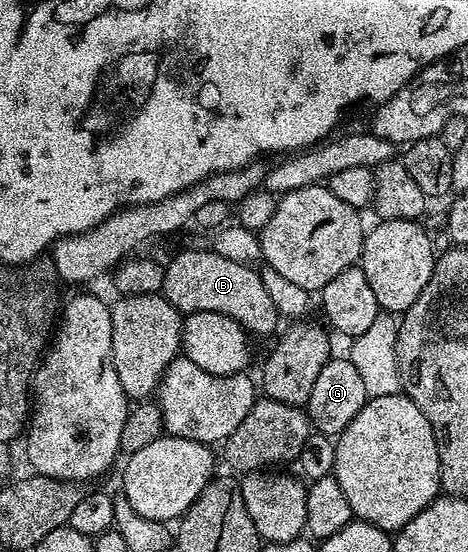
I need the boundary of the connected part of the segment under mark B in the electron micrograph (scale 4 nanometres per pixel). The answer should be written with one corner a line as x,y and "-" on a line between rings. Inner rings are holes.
208,248
185,249
165,265
161,293
182,315
215,311
238,321
250,334
278,332
279,314
252,264
235,263
-
206,249
206,250
205,250
-
277,329
277,330
276,330

